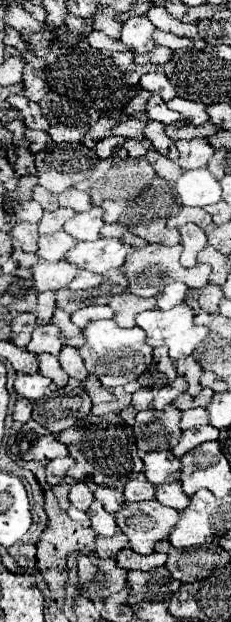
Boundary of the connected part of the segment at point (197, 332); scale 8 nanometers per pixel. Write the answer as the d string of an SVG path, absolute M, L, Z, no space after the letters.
M185 304L171 310L147 310L141 312L135 322L147 334L147 344L153 348L167 346L171 360L189 356L195 346L209 334L205 326L193 322L193 310Z

